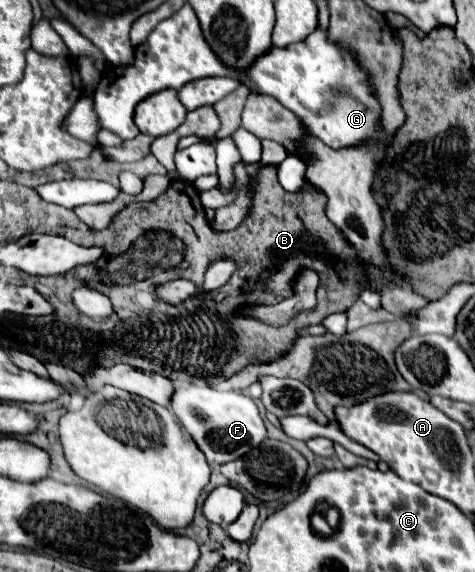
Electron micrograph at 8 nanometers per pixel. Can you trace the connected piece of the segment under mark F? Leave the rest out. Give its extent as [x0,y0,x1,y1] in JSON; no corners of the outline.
[170,379,268,464]

